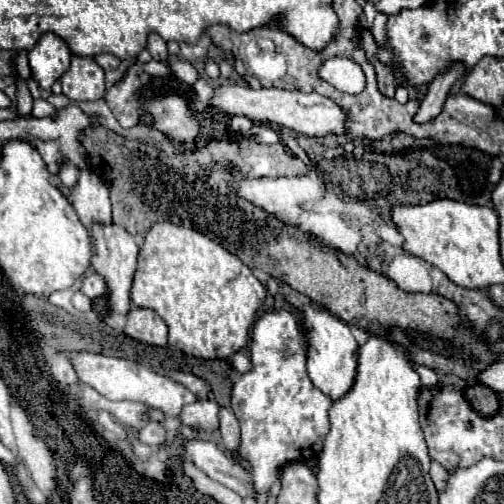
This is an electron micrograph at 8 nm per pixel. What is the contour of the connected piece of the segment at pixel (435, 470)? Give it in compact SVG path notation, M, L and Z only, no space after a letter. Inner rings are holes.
M431 461L431 479L433 479L433 483L435 483L435 487L437 487L437 493L441 493L441 489L445 489L445 477L449 475L439 463L435 463L435 461Z

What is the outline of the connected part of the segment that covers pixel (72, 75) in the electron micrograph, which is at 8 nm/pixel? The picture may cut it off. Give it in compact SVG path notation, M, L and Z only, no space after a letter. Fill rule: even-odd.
M71 57L69 71L61 77L63 95L71 101L97 101L105 93L103 69L91 57Z

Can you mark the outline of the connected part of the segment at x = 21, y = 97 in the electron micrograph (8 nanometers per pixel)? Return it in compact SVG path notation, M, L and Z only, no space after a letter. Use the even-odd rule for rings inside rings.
M21 79L17 83L17 101L19 101L19 115L29 115L31 107L33 107L33 97L27 89L27 83Z

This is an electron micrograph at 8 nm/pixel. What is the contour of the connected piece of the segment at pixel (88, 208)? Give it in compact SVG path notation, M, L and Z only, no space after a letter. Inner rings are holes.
M81 171L77 185L69 191L69 201L87 229L89 225L93 225L93 221L101 221L101 225L111 225L109 189L105 181L93 171Z

